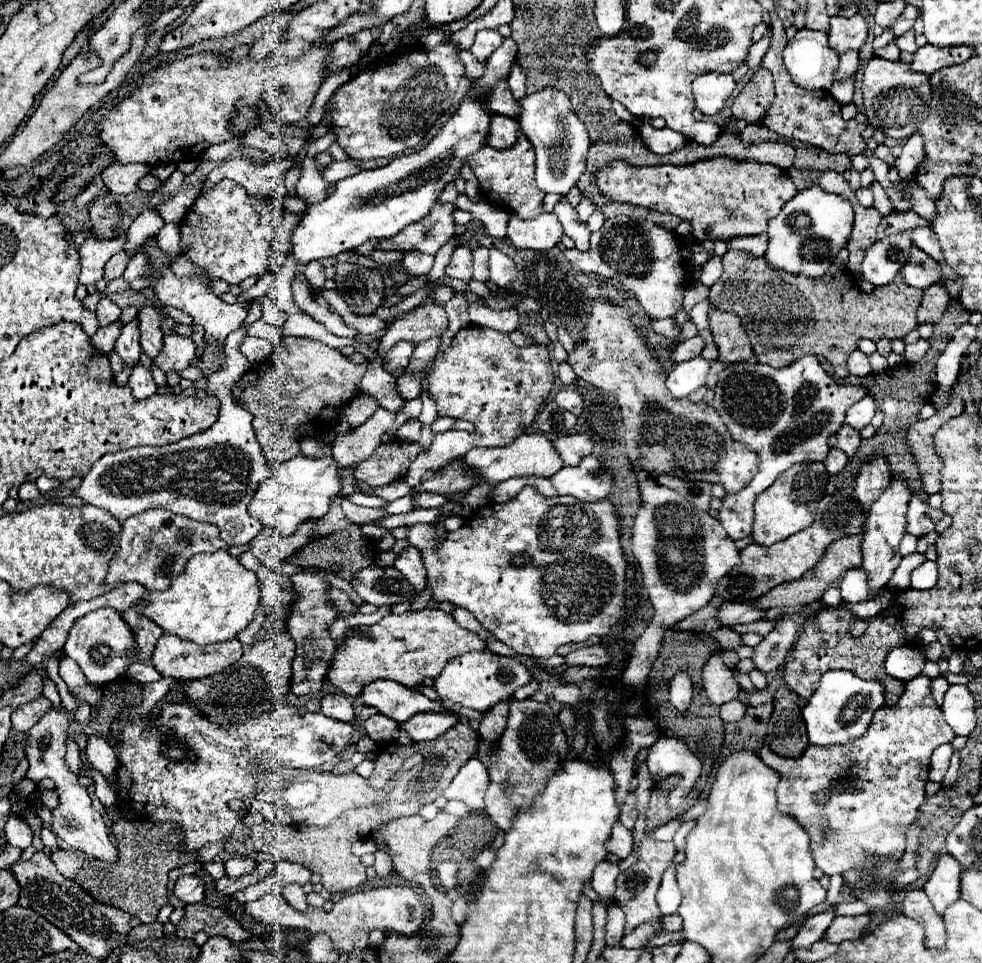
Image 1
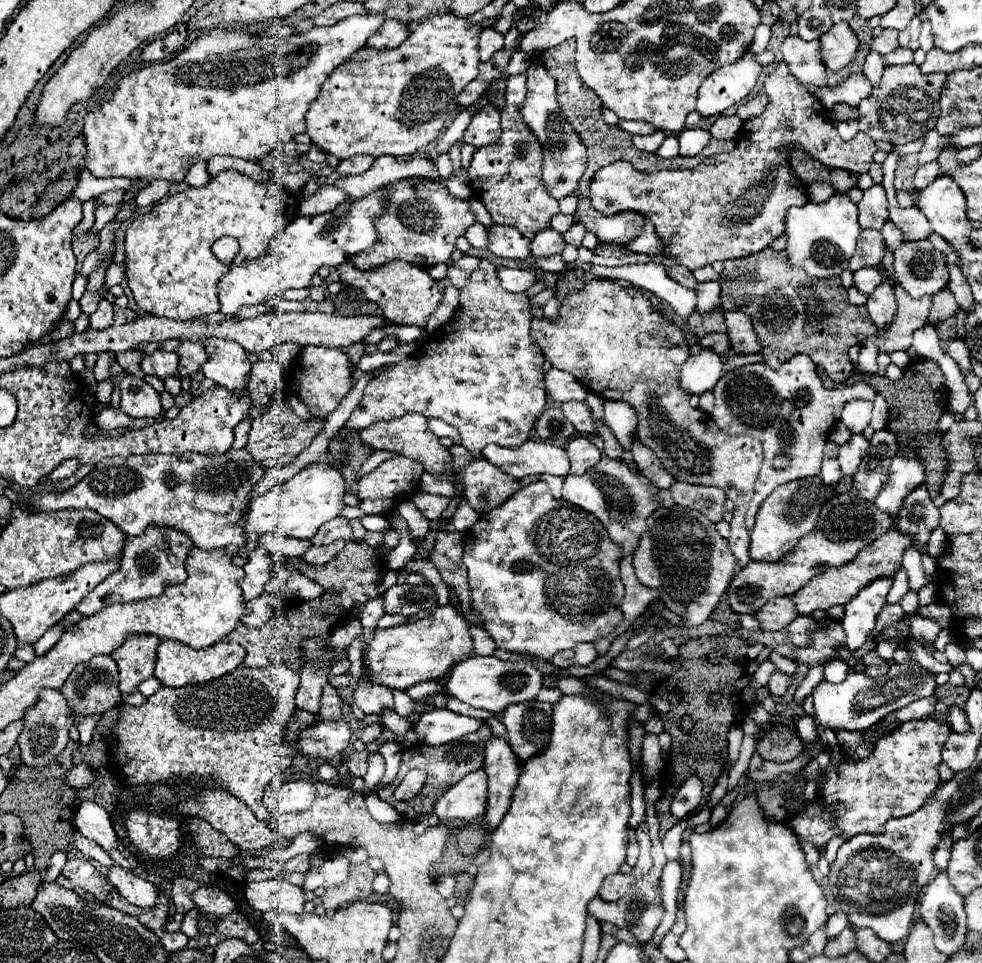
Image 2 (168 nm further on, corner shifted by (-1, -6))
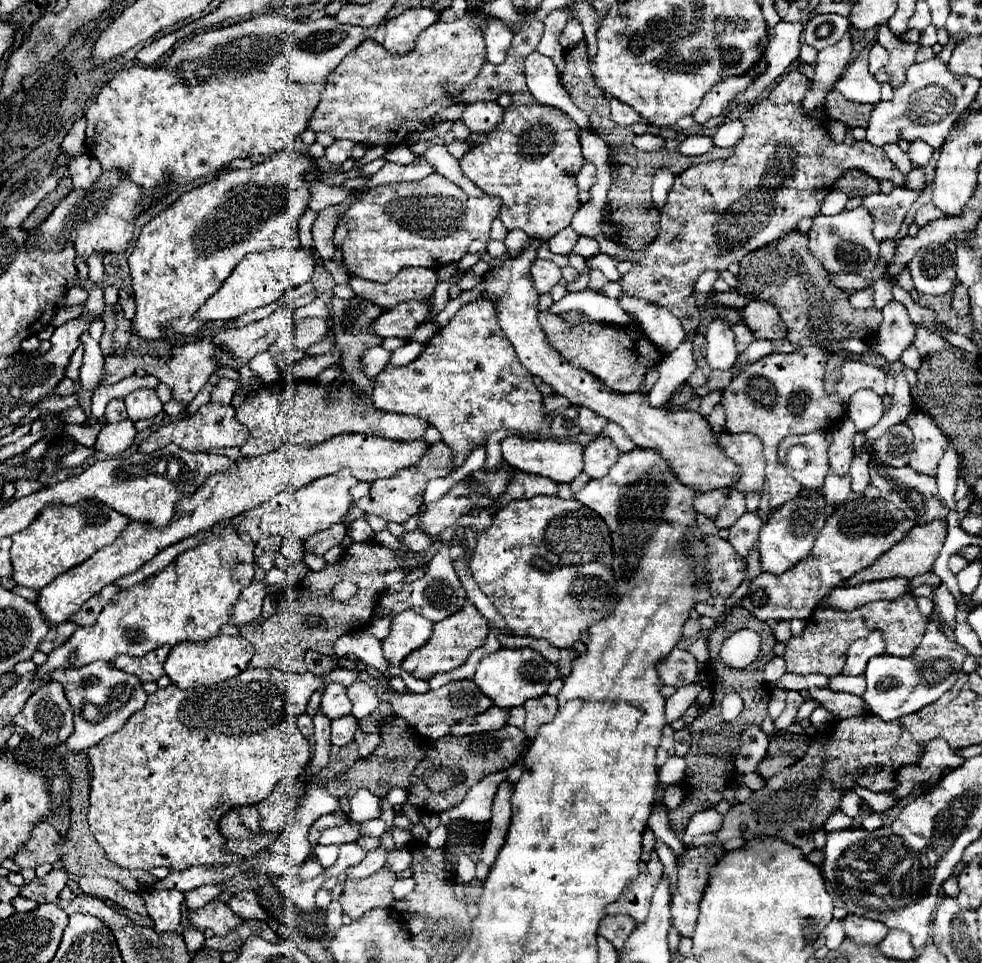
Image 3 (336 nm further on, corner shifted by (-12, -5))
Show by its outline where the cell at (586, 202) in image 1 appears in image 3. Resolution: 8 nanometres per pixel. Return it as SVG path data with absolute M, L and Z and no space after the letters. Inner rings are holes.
M581 236L581 238L577 240L573 252L577 252L577 254L589 258L589 256L595 256L595 254L599 252L599 244L597 244L593 238L585 238L585 236Z

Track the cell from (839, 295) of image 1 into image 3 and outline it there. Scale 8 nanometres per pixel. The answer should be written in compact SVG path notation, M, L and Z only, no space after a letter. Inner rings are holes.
M789 232L781 240L767 244L765 248L759 248L755 252L749 252L739 262L735 290L747 300L771 302L779 310L781 320L787 324L787 340L793 346L799 346L799 342L805 338L815 340L823 348L827 348L831 342L843 342L851 338L859 338L865 342L871 340L879 328L877 308L855 310L847 300L847 292L837 288L829 280L829 274L825 272L821 262L809 252L807 242L809 240L805 234ZM813 316L821 316L825 324L821 328L813 328Z

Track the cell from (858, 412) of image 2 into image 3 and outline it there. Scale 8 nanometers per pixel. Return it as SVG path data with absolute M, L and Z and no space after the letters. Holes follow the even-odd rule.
M859 390L851 396L847 416L853 420L857 432L865 432L867 428L875 426L883 416L883 402L881 396L869 390Z

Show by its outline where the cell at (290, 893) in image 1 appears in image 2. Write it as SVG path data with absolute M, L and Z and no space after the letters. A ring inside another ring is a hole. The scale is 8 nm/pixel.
M282 877L248 883L246 901L250 907L262 913L268 913L268 911L302 913L304 911L304 891Z

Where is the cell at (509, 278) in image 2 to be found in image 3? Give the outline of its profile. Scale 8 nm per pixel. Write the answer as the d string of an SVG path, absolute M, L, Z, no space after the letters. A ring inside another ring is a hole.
M535 260L531 266L531 278L533 286L539 294L549 292L559 280L561 280L561 268L549 260Z

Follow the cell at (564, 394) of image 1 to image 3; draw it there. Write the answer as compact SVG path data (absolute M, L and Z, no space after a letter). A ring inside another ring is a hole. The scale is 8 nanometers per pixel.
M575 406L575 408L577 408L577 414L579 414L579 426L585 434L597 436L605 428L607 420L603 416L597 416L591 408L581 408L581 406Z

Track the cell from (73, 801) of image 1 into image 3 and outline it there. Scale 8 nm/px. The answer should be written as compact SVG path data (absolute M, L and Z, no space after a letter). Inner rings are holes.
M153 888L143 894L143 900L149 916L155 922L157 932L173 932L177 928L181 918L181 902L183 902L181 892L173 892L173 890L157 892Z

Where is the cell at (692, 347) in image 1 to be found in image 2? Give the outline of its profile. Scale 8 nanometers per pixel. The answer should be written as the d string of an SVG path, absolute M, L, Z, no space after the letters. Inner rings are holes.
M708 333L706 337L702 337L700 345L714 349L718 355L722 355L722 353L726 353L726 351L732 349L730 347L730 339L728 339L726 333Z

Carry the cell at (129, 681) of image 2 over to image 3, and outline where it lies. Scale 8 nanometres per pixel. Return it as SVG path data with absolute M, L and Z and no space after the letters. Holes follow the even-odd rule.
M161 646L141 658L135 658L135 656L117 656L111 664L123 672L129 672L129 674L135 674L141 682L155 682L157 678L161 678L165 672L163 672L163 664L167 660L167 654L169 654L169 646Z

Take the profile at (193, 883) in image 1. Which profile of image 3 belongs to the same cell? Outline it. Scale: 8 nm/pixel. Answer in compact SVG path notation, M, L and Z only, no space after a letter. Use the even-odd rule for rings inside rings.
M239 890L229 900L227 906L243 920L265 920L267 912L259 906L253 890Z

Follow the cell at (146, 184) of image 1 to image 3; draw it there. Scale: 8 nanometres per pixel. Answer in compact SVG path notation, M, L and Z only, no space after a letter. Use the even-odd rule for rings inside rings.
M103 172L97 188L91 188L89 192L73 190L69 196L65 196L65 200L61 200L51 216L39 226L29 244L39 244L47 250L61 250L65 242L73 242L77 254L83 258L89 258L93 250L99 250L103 254L123 252L133 236L135 206L139 196L141 188L135 186L127 176L121 176L117 172Z

